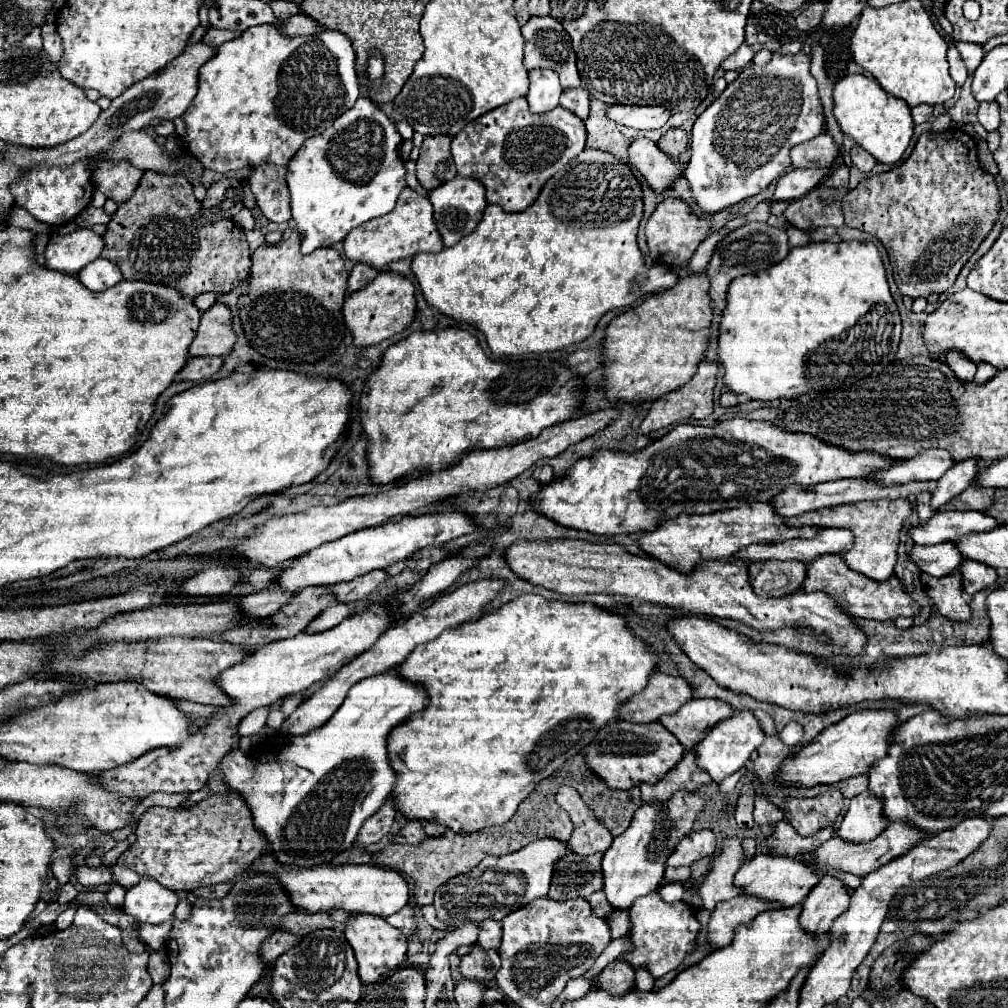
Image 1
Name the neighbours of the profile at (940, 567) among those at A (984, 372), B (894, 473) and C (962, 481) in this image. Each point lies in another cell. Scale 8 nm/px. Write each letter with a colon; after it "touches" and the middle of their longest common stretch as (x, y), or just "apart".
A: apart
B: apart
C: apart

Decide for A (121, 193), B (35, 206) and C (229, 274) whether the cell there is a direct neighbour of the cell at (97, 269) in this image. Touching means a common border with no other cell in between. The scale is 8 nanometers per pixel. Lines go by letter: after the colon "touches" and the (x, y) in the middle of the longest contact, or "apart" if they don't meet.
A: apart
B: apart
C: touches (110, 260)

